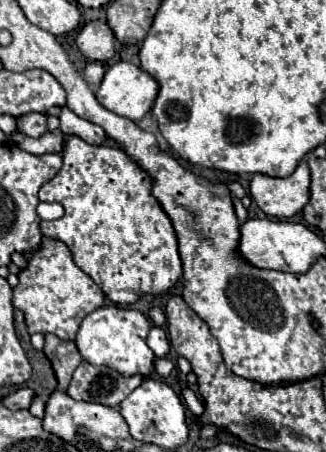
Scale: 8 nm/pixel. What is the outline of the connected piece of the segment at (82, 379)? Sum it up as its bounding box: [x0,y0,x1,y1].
[67,362,141,408]

